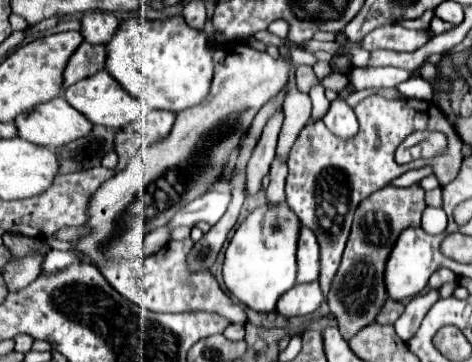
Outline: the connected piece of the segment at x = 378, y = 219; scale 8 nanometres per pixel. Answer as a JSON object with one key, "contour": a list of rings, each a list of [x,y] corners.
{"contour":[[[413,184],[409,188],[395,188],[385,186],[373,196],[369,196],[365,202],[359,204],[351,228],[351,236],[347,240],[347,248],[343,252],[341,266],[331,282],[327,304],[331,308],[331,314],[335,316],[339,330],[345,340],[355,336],[361,328],[373,324],[387,302],[387,290],[385,290],[385,264],[389,260],[389,252],[393,250],[399,234],[407,226],[419,226],[421,224],[421,212],[425,208],[423,200],[423,188],[419,184]]]}

